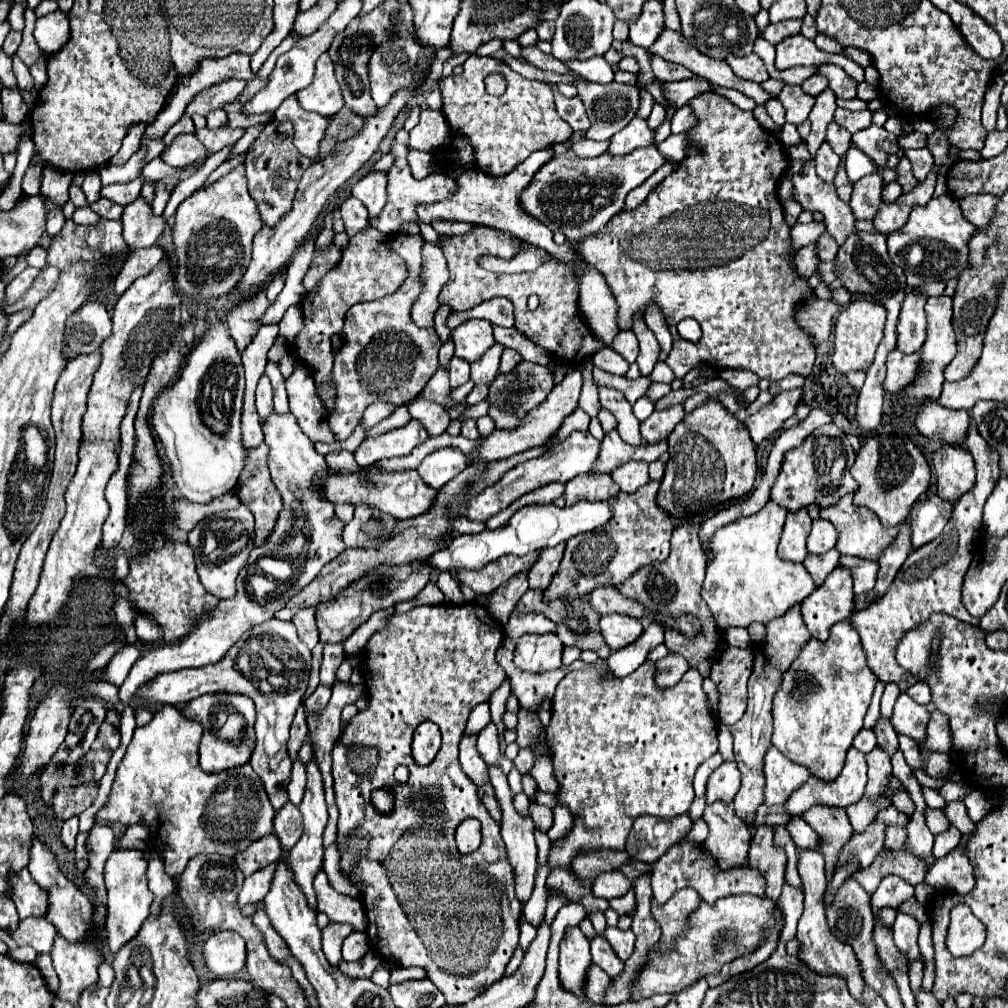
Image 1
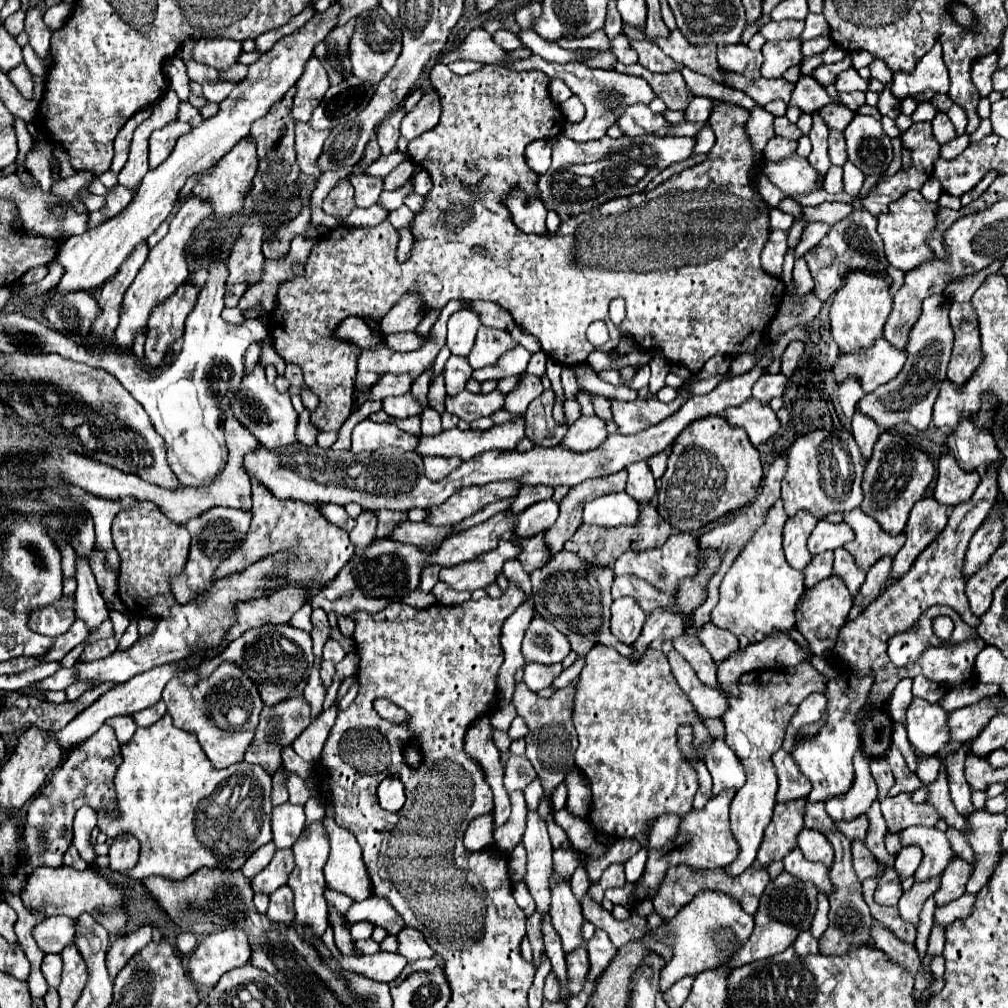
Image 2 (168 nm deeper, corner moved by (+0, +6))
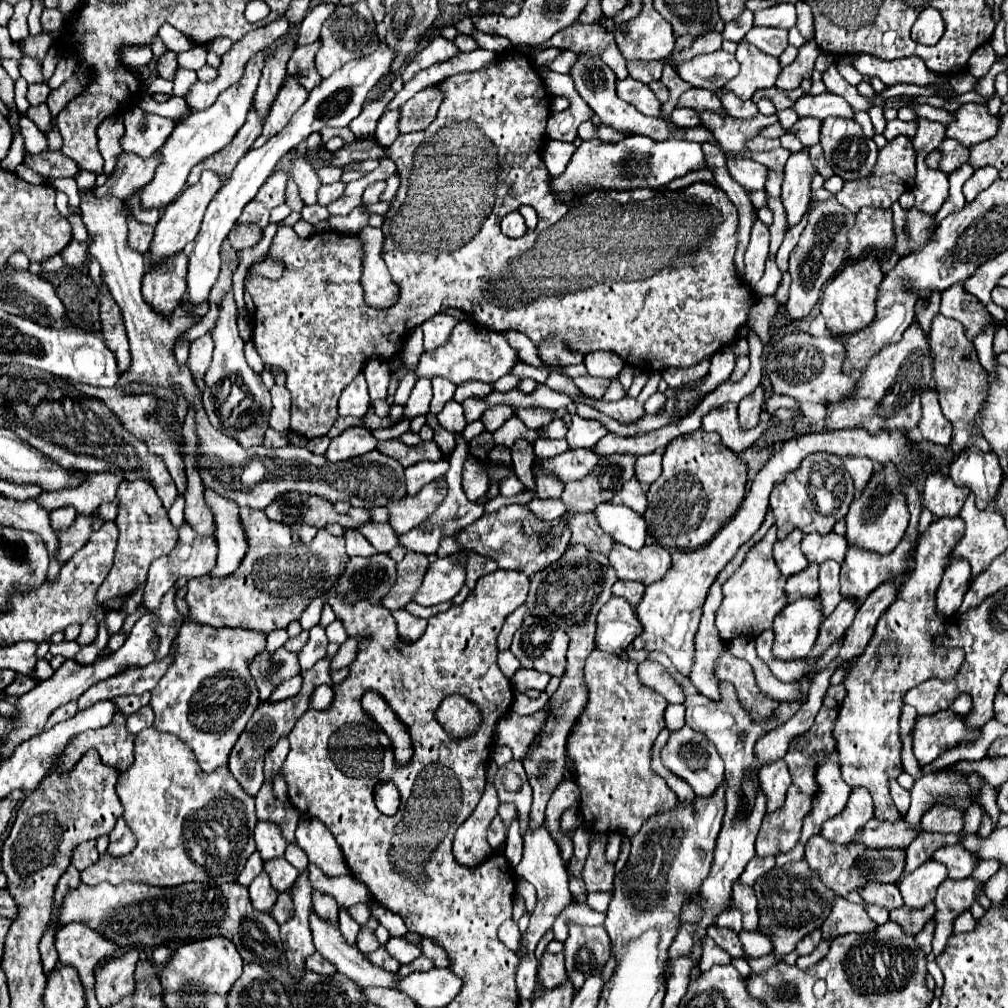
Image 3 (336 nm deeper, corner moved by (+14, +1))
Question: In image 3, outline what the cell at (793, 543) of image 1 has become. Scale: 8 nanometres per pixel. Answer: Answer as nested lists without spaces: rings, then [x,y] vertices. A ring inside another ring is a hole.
[[[792,530],[784,540],[776,540],[774,544],[774,560],[784,576],[792,576],[808,566],[808,560],[800,550],[800,540],[802,532]]]

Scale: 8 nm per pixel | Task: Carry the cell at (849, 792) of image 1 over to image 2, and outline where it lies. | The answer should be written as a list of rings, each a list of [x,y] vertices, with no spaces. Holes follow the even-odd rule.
[[[860,749],[856,751],[854,769],[856,769],[856,785],[852,785],[852,789],[844,797],[834,797],[826,805],[834,821],[850,821],[864,815],[878,797],[878,787],[870,773],[870,761],[866,757],[860,757]]]

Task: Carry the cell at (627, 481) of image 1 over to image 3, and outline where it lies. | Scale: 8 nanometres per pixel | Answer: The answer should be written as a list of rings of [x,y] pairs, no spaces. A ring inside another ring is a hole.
[[[632,478],[630,482],[626,482],[626,486],[622,486],[622,490],[618,494],[614,494],[614,498],[610,502],[612,504],[624,504],[624,506],[632,508],[638,514],[644,514],[646,508],[648,508],[646,492],[644,492],[642,484],[636,478]]]

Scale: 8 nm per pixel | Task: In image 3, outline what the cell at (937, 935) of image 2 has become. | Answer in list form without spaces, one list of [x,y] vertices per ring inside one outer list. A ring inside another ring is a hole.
[[[946,878],[942,886],[938,886],[936,896],[934,896],[934,938],[932,938],[932,954],[938,956],[940,950],[946,946],[946,936],[952,934],[952,920],[970,908],[974,904],[974,896],[978,890],[982,890],[982,882],[974,878],[964,878],[964,880],[952,880]]]

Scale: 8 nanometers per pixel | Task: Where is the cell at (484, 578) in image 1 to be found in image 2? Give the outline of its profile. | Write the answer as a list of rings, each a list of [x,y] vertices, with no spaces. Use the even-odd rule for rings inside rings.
[[[500,541],[498,549],[488,551],[486,555],[464,561],[462,565],[454,567],[442,567],[440,581],[452,587],[454,591],[476,591],[490,583],[496,583],[496,575],[502,571],[502,565],[506,559],[518,557],[520,547],[516,547],[510,541]]]

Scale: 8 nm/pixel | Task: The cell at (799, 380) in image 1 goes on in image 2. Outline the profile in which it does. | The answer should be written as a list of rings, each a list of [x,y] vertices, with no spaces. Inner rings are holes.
[[[766,373],[754,383],[752,397],[758,399],[762,405],[768,405],[774,397],[782,397],[784,387],[786,387],[786,377],[782,373],[778,373],[778,375]]]

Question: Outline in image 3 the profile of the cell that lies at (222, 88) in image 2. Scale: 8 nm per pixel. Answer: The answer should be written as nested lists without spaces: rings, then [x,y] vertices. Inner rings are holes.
[[[178,70],[176,76],[174,76],[174,94],[180,96],[180,98],[184,98],[184,96],[188,94],[190,86],[192,86],[196,80],[198,80],[198,78],[196,78],[196,72],[192,72],[192,70]]]

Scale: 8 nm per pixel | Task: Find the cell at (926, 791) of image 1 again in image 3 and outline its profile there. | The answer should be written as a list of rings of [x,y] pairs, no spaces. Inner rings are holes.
[[[972,804],[972,806],[964,812],[964,816],[962,816],[962,820],[964,820],[964,830],[966,830],[966,832],[976,832],[978,826],[980,826],[980,818],[982,818],[980,806],[978,806],[978,804]]]

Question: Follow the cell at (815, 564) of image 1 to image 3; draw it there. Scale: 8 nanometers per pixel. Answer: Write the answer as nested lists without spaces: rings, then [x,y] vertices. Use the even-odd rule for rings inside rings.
[[[808,564],[806,570],[790,576],[786,582],[786,596],[788,602],[818,596],[818,564]]]

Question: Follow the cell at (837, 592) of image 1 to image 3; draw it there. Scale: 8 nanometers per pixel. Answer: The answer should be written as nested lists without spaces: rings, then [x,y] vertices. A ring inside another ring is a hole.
[[[820,598],[790,602],[774,620],[774,656],[780,660],[806,658],[814,648],[822,620]]]

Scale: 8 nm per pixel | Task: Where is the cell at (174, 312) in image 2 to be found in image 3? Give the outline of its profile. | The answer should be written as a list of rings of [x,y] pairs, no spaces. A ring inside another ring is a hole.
[[[182,252],[164,260],[158,268],[150,268],[142,284],[144,300],[158,314],[170,316],[180,306],[186,294],[188,286],[186,274],[188,274],[188,258]]]

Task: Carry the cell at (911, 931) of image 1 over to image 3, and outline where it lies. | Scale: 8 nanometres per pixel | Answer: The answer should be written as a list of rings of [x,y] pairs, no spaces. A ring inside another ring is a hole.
[[[926,860],[920,868],[916,868],[912,874],[908,874],[900,884],[900,894],[902,894],[904,906],[922,908],[928,902],[932,902],[934,892],[944,878],[948,878],[946,866],[940,862],[934,862],[934,860]]]

